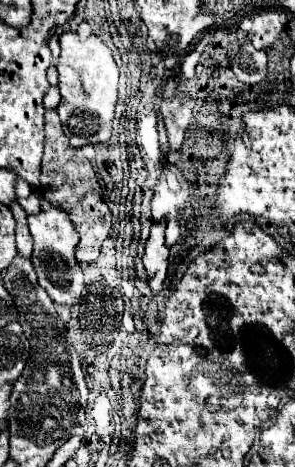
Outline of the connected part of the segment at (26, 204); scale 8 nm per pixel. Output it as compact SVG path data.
M32 194L30 198L24 198L24 200L20 198L18 204L24 208L26 214L38 214L40 212L40 198L36 194Z

